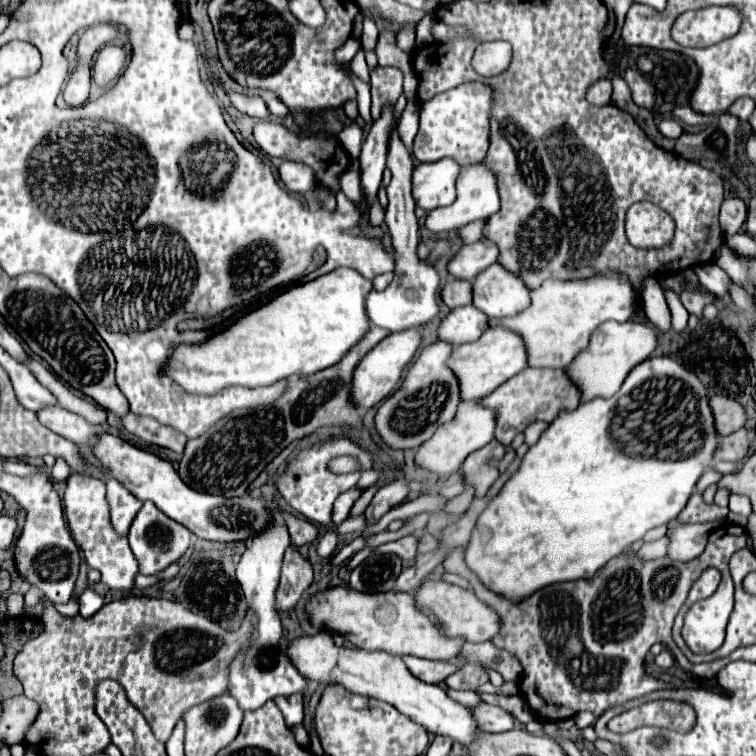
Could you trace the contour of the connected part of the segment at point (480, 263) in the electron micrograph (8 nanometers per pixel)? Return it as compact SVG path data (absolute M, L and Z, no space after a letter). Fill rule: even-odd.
M478 240L476 244L462 246L448 262L448 272L460 280L472 280L478 272L486 270L498 258L498 248L490 240Z

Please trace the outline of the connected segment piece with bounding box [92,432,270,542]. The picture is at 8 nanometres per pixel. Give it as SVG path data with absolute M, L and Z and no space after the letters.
M100 432L100 440L92 444L92 454L108 468L112 478L124 484L136 498L142 502L154 502L166 516L186 526L192 534L204 540L216 542L232 542L232 540L248 540L258 534L270 522L270 510L264 500L256 498L224 498L214 494L196 492L186 486L178 472L174 470L172 462L162 460L150 452L144 452L114 434Z

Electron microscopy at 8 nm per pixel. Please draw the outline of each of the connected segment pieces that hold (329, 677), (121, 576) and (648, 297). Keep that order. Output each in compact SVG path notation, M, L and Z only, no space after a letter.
M318 632L314 636L300 636L288 644L286 650L288 660L296 666L296 670L318 684L340 684L352 694L370 696L376 700L384 700L396 706L404 716L424 726L430 734L450 736L454 742L470 744L476 734L476 722L470 710L444 692L444 688L436 684L424 684L412 672L408 672L406 664L400 656L392 656L386 652L368 652L360 648L338 648L328 632Z
M72 474L64 492L64 512L68 528L90 568L100 570L102 582L114 590L134 588L134 576L138 574L138 562L128 546L128 538L116 534L110 522L110 508L106 502L106 484L94 476Z
M648 278L644 282L644 290L642 290L642 300L644 300L644 312L650 320L650 324L658 330L658 332L668 332L670 330L670 310L664 298L664 292L658 284L658 280Z

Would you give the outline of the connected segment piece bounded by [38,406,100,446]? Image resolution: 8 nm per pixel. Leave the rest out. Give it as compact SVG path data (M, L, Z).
M62 406L40 408L38 420L52 432L56 432L72 442L80 442L84 446L90 446L100 432L100 426L88 424L82 416L78 416L70 410L64 410Z

